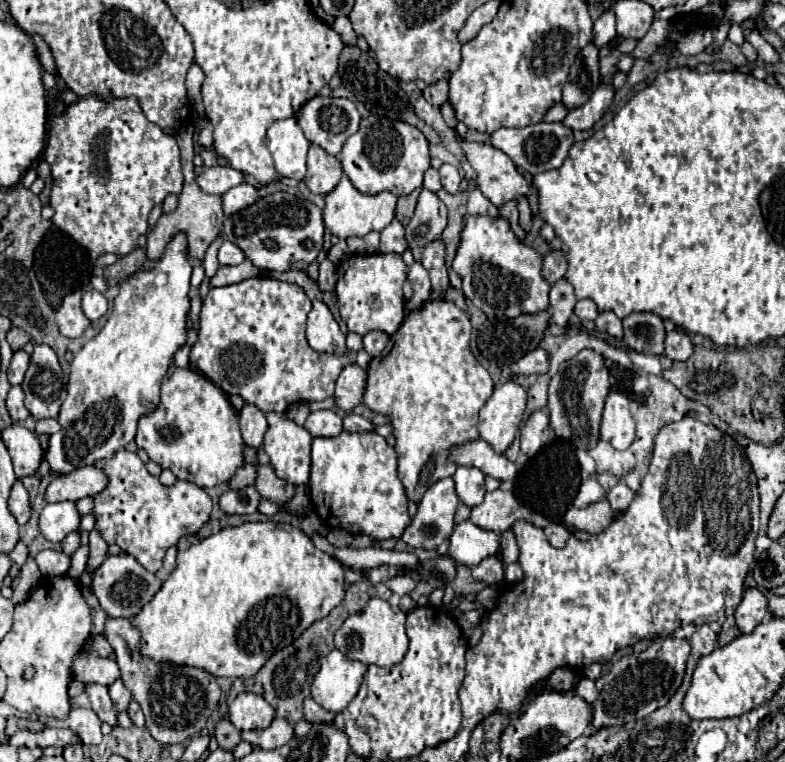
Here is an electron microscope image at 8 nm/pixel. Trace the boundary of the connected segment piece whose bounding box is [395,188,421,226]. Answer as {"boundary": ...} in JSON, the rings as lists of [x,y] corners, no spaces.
{"boundary":[[[417,188],[417,190],[413,190],[411,194],[401,196],[401,198],[397,200],[395,216],[401,220],[401,224],[403,224],[403,226],[407,226],[407,224],[409,224],[409,220],[411,220],[411,216],[413,216],[413,208],[415,208],[415,204],[417,204],[417,192],[421,192],[421,190]]]}

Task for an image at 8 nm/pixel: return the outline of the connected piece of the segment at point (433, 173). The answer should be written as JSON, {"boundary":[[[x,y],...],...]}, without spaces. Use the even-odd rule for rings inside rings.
{"boundary":[[[429,168],[425,172],[425,182],[423,182],[425,188],[433,190],[433,192],[439,192],[441,190],[441,182],[439,182],[439,172],[435,168]]]}

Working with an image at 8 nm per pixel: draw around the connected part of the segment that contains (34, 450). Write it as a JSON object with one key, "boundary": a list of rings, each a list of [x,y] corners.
{"boundary":[[[13,424],[5,430],[1,430],[1,434],[3,434],[5,446],[11,454],[15,474],[19,478],[35,474],[41,464],[41,458],[43,458],[43,450],[39,446],[37,434],[19,424]]]}

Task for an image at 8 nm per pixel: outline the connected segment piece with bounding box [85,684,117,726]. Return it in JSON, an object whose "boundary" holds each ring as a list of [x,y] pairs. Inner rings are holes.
{"boundary":[[[85,684],[85,694],[91,702],[91,708],[95,710],[95,714],[99,716],[101,722],[107,722],[111,726],[117,724],[117,712],[113,712],[113,702],[109,700],[107,694],[107,686],[99,686],[99,684]]]}

